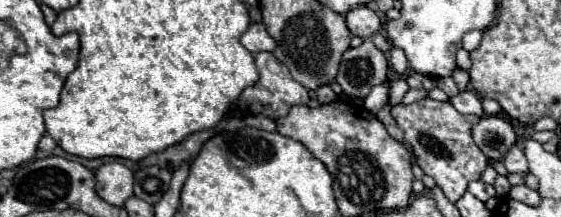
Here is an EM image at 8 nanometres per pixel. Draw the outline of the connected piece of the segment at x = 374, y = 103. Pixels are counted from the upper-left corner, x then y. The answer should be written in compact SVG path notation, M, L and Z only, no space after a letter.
M380 83L365 98L364 108L375 115L386 103L388 103L388 85Z

